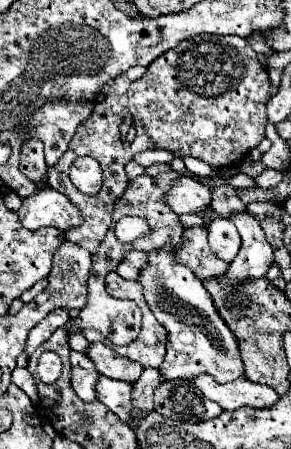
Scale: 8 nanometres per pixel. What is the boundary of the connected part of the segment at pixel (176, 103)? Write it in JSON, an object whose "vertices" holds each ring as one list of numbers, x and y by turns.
{"vertices":[[201,34,199,38,187,38,175,48,161,54,143,78,131,82,129,86,129,112,133,122,143,124,155,148,183,152,183,156,193,156,203,160,215,170,239,164,251,148,255,148,265,138,265,104,271,98,271,80,267,70,255,62,251,46,239,36,215,36]]}

